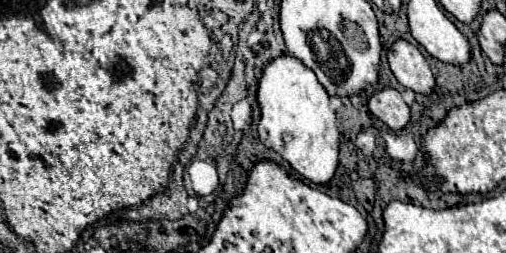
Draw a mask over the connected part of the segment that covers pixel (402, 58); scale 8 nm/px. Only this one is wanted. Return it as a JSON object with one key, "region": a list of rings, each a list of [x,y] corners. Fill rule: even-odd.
{"region":[[[406,40],[394,42],[394,46],[388,52],[388,64],[396,80],[404,86],[414,90],[416,94],[432,94],[434,92],[434,76],[426,62],[426,58],[420,54],[416,46],[412,46]]]}

